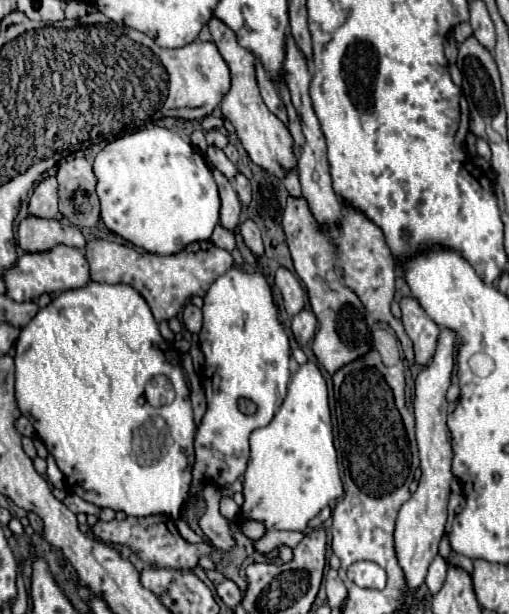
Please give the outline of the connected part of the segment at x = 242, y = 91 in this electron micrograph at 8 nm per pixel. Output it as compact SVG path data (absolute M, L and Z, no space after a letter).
M213 17L209 21L209 29L213 35L213 43L217 45L219 53L223 55L223 59L227 61L227 65L231 69L231 89L223 97L223 103L221 103L221 111L223 111L225 119L229 119L235 125L237 137L241 139L241 143L253 163L261 165L265 171L269 171L277 177L285 177L285 173L297 165L297 159L293 153L293 139L291 139L289 129L263 103L263 97L257 87L257 77L255 77L257 57L251 51L243 49L237 43L235 33L217 17Z

